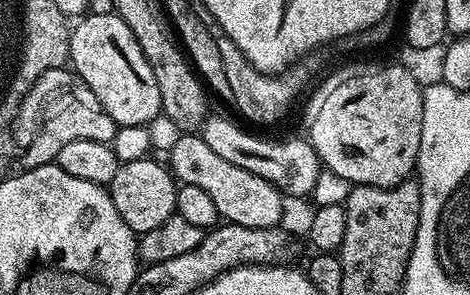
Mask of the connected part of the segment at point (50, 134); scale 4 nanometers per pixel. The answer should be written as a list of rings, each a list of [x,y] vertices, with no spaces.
[[[71,68],[46,71],[30,87],[30,91],[20,102],[19,116],[32,117],[32,138],[24,150],[19,150],[18,161],[24,169],[55,162],[58,151],[74,139],[94,139],[98,143],[111,143],[115,139],[117,123],[98,103],[98,95],[86,87],[86,83]]]

